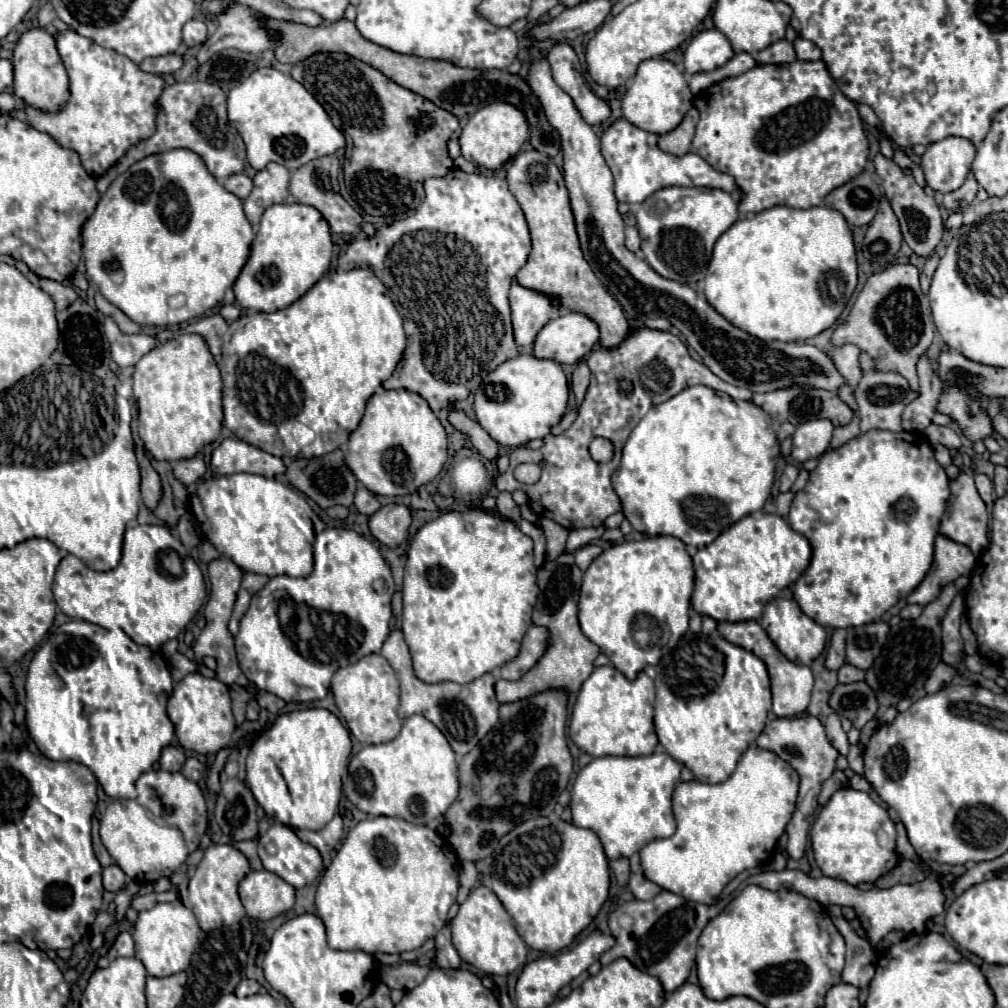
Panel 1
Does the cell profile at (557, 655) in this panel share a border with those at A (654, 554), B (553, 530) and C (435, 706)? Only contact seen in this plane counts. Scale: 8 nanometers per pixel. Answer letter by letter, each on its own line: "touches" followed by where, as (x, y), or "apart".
A: touches (578, 619)
B: touches (555, 557)
C: touches (495, 692)

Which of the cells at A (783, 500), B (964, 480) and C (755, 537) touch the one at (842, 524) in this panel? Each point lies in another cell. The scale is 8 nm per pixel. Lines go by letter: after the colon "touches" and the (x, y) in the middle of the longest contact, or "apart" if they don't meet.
A: touches (789, 506)
B: touches (945, 507)
C: touches (810, 548)

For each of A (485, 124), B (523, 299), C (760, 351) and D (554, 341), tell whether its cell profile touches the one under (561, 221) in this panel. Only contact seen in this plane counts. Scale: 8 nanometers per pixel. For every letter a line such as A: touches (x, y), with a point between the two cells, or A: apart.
A: touches (514, 157)
B: touches (540, 292)
C: touches (584, 255)
D: touches (571, 309)

